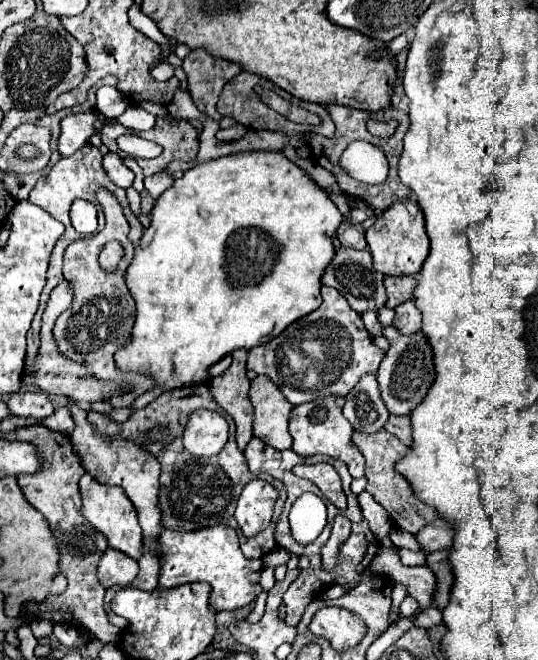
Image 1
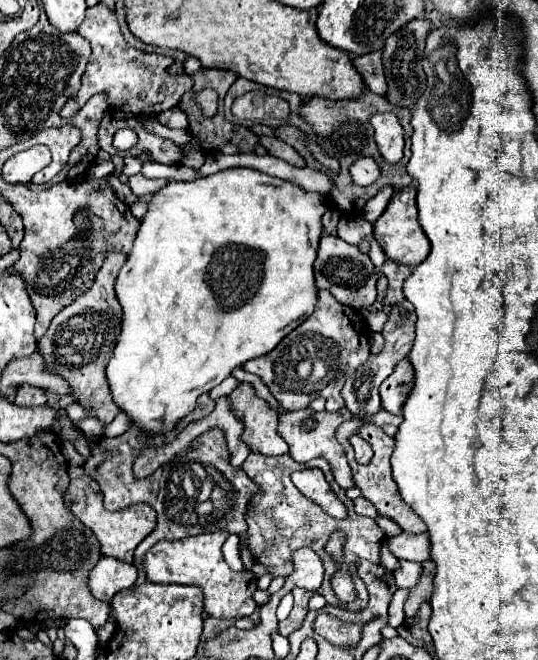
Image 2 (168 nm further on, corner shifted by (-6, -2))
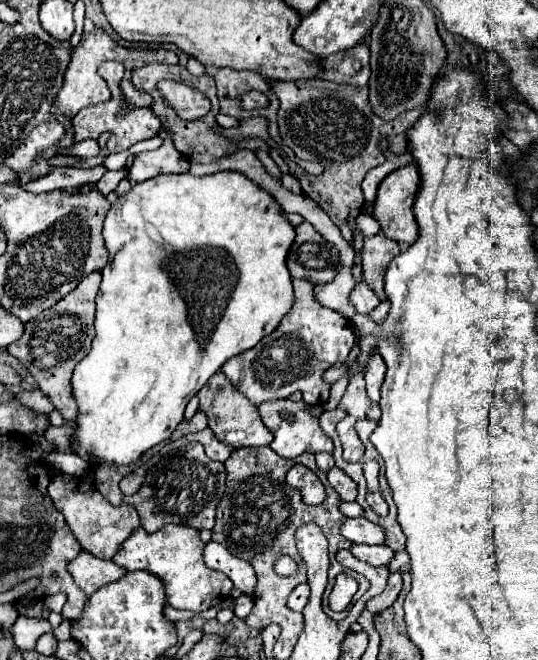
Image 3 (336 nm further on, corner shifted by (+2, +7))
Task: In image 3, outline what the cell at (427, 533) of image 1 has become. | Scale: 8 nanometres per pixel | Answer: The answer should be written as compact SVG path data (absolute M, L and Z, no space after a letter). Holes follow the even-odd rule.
M347 518L341 526L341 534L357 544L385 544L387 532L375 522L369 522L367 518Z

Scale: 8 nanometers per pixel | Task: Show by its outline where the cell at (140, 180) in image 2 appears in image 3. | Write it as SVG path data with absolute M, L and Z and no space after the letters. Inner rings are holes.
M169 134L161 148L153 152L141 152L135 156L135 162L129 168L127 178L131 180L131 184L135 184L165 172L187 172L187 170L189 170L189 160L177 152ZM139 162L143 166L139 166Z

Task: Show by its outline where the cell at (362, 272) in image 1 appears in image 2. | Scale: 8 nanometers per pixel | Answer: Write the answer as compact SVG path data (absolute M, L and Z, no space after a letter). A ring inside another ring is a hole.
M321 235L319 251L313 267L315 267L317 289L327 289L339 303L349 307L369 307L375 303L377 277L373 273L373 263L369 255L361 253L355 245L349 245L333 235Z

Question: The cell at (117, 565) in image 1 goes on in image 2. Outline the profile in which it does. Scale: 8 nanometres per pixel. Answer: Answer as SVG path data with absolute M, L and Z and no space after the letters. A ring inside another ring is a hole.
M101 557L101 561L89 571L89 591L99 601L111 601L111 597L137 581L137 567L133 563L115 561L113 557Z

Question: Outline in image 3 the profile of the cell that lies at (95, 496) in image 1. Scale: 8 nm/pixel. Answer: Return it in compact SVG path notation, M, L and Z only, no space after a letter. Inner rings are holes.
M57 472L57 476L49 484L49 496L53 498L55 508L67 518L67 524L73 530L75 538L81 542L83 550L91 552L97 558L113 558L119 546L131 536L131 532L135 532L141 526L139 514L131 504L113 506L101 496L101 492L93 484L75 476L71 478Z

